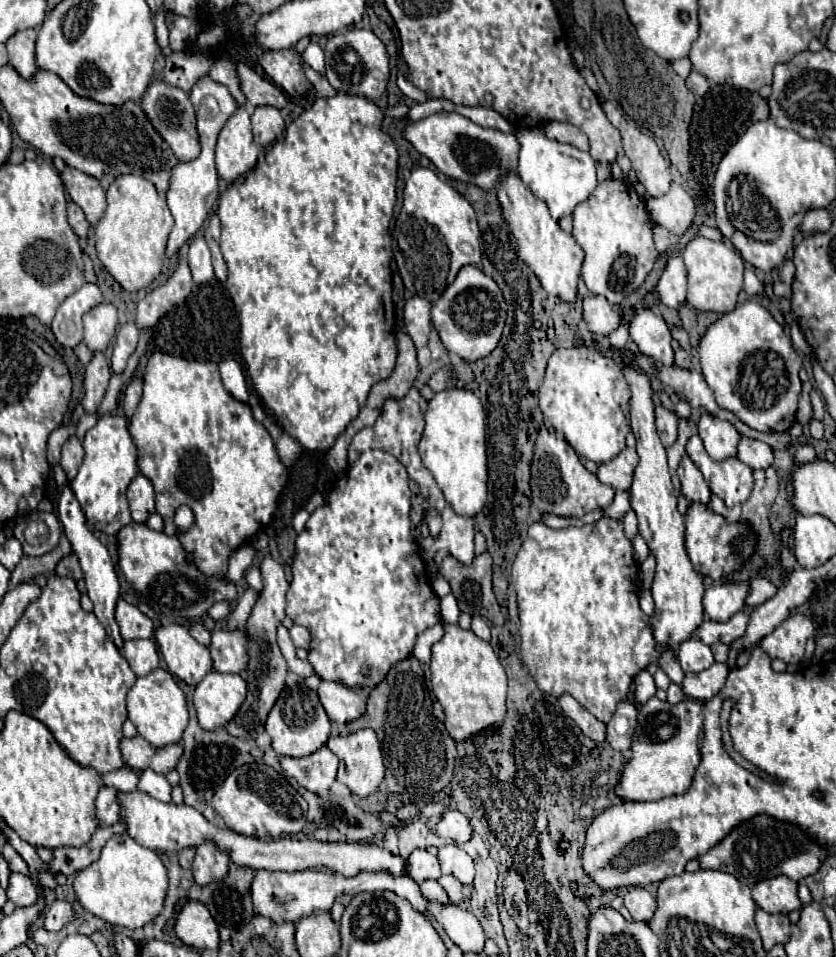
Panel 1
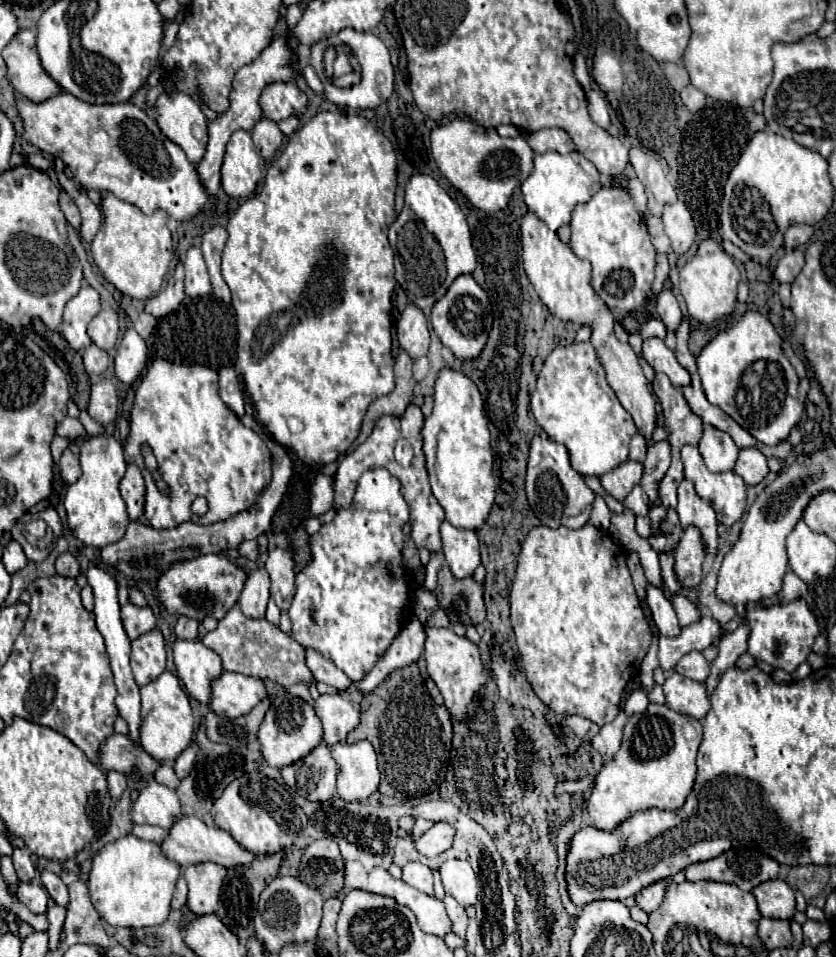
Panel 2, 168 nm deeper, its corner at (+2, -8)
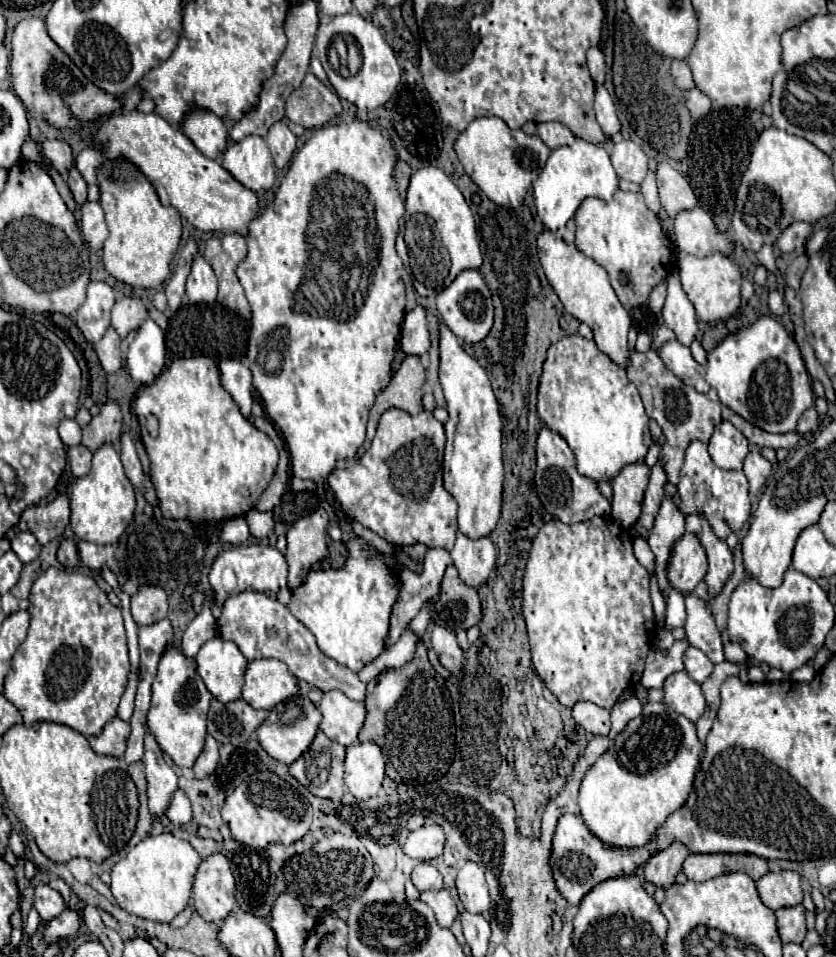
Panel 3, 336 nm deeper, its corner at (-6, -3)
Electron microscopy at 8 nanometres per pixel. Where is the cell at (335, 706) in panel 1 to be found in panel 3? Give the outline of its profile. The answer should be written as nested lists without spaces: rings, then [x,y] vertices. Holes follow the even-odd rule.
[[[330,690],[324,692],[320,702],[322,724],[320,730],[334,742],[342,746],[350,746],[358,740],[358,732],[366,718],[364,702],[350,700],[342,692]]]

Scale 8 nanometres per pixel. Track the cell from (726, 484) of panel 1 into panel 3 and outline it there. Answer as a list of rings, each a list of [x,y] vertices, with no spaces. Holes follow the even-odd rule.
[[[694,440],[688,446],[676,488],[678,488],[678,494],[676,494],[678,508],[684,514],[700,512],[700,514],[708,516],[716,536],[720,536],[720,538],[726,538],[730,532],[738,532],[744,526],[744,522],[750,518],[752,506],[750,506],[750,496],[748,496],[748,480],[746,480],[744,472],[718,468],[708,454],[708,446],[700,440]]]

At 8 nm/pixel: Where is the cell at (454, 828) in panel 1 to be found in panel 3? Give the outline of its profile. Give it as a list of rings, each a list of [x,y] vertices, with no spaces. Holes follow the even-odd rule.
[[[432,824],[432,826],[422,826],[414,832],[410,832],[406,844],[402,846],[404,852],[416,860],[430,860],[442,854],[446,844],[446,832],[442,826]]]

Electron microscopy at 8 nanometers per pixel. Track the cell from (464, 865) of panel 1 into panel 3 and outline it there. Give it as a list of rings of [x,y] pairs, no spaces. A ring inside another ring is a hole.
[[[472,860],[464,862],[456,876],[456,888],[458,888],[464,908],[468,912],[482,914],[488,910],[490,896],[488,896],[488,884],[486,884],[482,866],[478,866]]]

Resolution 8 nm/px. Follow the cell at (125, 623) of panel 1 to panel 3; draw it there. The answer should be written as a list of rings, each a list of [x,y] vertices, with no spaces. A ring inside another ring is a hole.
[[[142,586],[138,594],[132,596],[132,618],[138,626],[148,626],[166,618],[166,612],[168,598],[158,586]]]

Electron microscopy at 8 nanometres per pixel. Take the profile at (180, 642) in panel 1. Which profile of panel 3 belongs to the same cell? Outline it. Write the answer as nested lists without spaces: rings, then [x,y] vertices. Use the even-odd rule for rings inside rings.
[[[212,638],[196,654],[196,670],[204,680],[208,692],[220,702],[232,702],[240,698],[242,676],[248,660],[232,642]]]

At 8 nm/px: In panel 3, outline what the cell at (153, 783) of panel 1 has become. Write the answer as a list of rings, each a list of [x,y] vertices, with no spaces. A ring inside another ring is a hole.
[[[178,788],[172,798],[170,798],[170,804],[166,808],[166,818],[176,824],[176,826],[182,826],[182,824],[188,824],[192,820],[192,806],[190,806],[190,800],[188,796]]]

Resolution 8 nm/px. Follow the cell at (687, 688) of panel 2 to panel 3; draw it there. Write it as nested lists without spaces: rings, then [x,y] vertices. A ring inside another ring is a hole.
[[[686,670],[668,676],[664,682],[664,702],[674,710],[696,722],[706,710],[706,698],[696,680],[688,676]]]

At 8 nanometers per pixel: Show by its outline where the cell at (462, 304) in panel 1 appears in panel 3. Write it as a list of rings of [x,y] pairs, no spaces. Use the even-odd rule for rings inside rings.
[[[480,270],[460,272],[456,276],[456,280],[444,292],[440,292],[440,296],[436,298],[436,310],[442,318],[442,322],[448,326],[448,330],[454,332],[460,340],[464,340],[466,344],[482,342],[492,328],[494,306],[492,306],[490,290],[488,290]]]

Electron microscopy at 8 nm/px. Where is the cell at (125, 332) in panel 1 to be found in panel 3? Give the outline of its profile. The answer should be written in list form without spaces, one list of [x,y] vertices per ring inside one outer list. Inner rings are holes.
[[[146,320],[130,344],[128,350],[128,372],[132,380],[140,384],[152,384],[152,380],[160,374],[164,368],[164,356],[166,356],[166,344],[164,344],[164,332],[158,324],[152,320]]]

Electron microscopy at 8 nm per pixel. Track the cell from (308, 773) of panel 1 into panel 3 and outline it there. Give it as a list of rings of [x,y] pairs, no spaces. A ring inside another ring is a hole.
[[[318,732],[310,748],[290,766],[290,774],[314,796],[338,802],[344,794],[344,746]]]

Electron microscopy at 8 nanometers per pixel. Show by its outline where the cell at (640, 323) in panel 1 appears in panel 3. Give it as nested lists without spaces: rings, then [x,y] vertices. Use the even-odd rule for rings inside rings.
[[[670,340],[666,344],[662,344],[662,348],[658,350],[658,356],[664,360],[664,364],[684,382],[694,386],[698,392],[708,392],[710,386],[704,380],[704,366],[696,364],[696,360],[690,354],[690,348],[680,344],[678,340]]]

